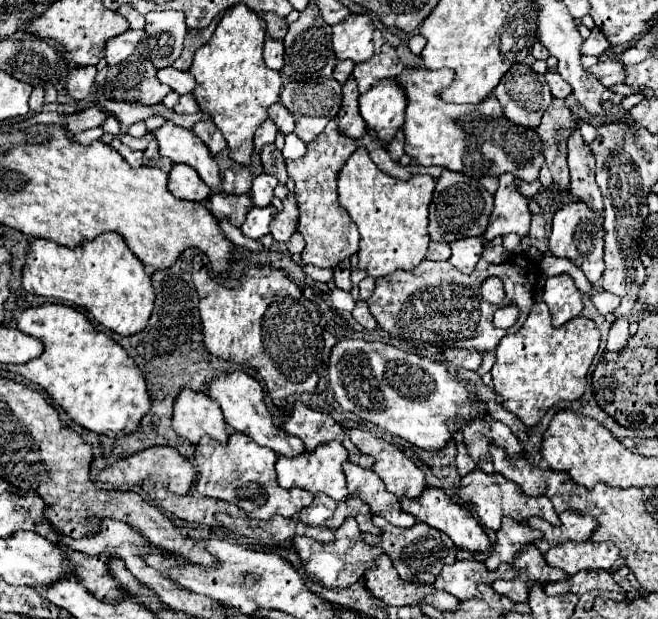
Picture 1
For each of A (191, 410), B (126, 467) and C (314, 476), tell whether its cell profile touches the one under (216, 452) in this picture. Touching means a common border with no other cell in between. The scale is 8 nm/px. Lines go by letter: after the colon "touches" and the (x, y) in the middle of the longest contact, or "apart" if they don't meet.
A: touches (213, 438)
B: touches (196, 471)
C: touches (284, 487)

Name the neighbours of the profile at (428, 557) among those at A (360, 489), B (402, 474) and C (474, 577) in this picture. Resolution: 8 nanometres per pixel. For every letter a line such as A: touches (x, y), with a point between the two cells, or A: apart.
A: touches (393, 524)
B: apart
C: touches (441, 568)

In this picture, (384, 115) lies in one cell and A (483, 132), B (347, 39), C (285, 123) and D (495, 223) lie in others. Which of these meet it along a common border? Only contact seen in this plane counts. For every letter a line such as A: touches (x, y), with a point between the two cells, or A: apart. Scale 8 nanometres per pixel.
A: touches (406, 100)
B: apart
C: apart
D: apart

